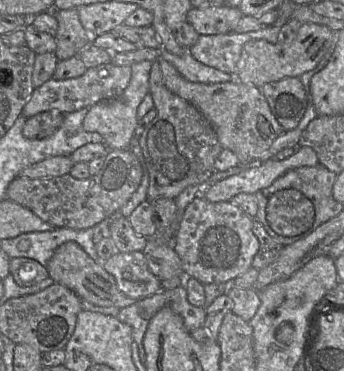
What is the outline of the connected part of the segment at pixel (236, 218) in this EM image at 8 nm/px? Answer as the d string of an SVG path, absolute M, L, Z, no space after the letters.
M197 196L184 210L172 242L172 247L181 260L183 275L195 278L202 284L228 283L248 271L259 249L259 241L252 232L252 225L253 219L232 202L211 202Z

